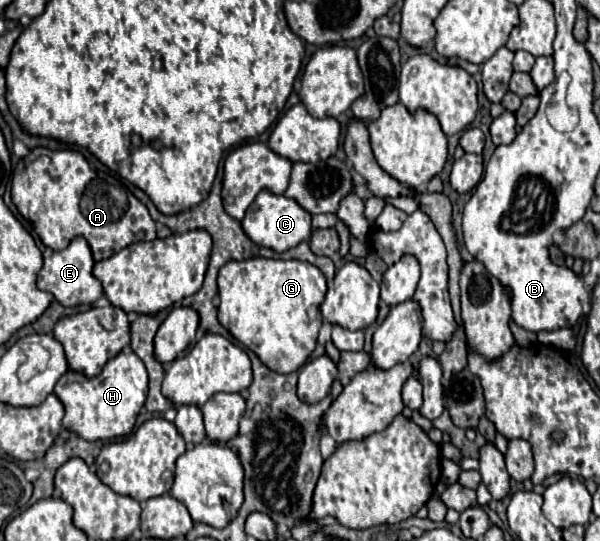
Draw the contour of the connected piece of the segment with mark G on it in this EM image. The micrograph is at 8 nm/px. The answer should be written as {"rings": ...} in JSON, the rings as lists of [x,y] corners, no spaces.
{"rings":[[[250,258],[228,262],[218,274],[218,320],[270,370],[296,372],[316,348],[322,326],[320,304],[326,296],[326,278],[310,262]]]}

